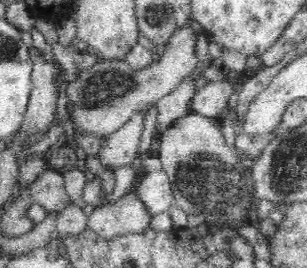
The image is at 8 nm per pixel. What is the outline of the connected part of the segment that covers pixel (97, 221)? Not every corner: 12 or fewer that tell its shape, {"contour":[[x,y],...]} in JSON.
{"contour":[[139,195],[94,209],[86,226],[109,238],[149,228]]}

